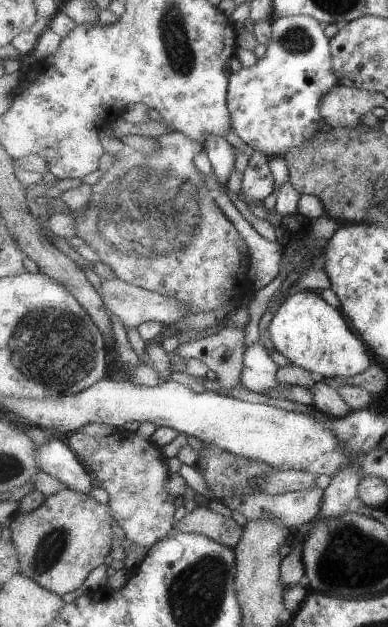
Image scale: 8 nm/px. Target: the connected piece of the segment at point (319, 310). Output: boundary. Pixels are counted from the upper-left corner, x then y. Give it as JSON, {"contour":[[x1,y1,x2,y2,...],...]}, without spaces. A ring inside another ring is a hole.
{"contour":[[303,290,290,295,269,322,267,333,273,346,295,366,325,378,352,377,368,370,372,354,358,333,346,322,340,309,332,308,317,291]]}

